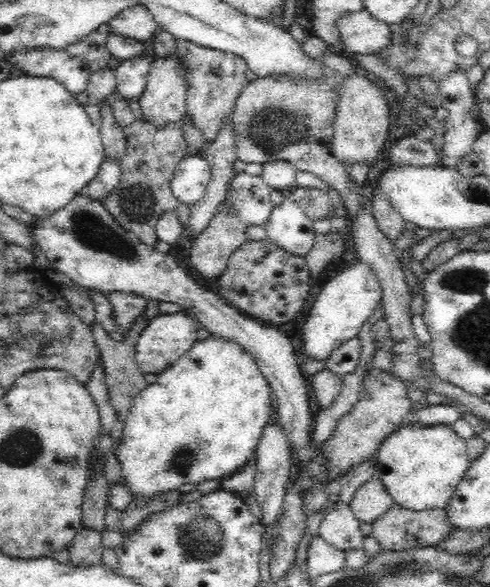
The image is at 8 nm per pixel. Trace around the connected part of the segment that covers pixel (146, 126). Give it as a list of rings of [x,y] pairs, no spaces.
[[[135,120],[124,128],[127,136],[127,155],[120,166],[120,182],[117,189],[106,199],[104,208],[109,211],[118,223],[133,231],[144,243],[156,245],[155,223],[163,211],[177,207],[171,193],[170,181],[177,164],[187,157],[185,140],[185,122],[173,120],[156,124],[151,120]]]

